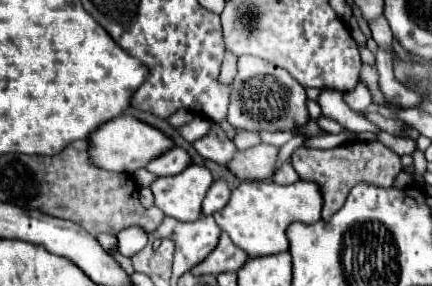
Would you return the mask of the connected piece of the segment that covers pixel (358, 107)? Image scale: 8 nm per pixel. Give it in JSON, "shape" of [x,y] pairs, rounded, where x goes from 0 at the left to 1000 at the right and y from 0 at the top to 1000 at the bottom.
{"shape":[[[831,287],[822,311],[796,329],[796,353],[822,392],[838,395],[861,364],[861,332],[852,308]]]}

